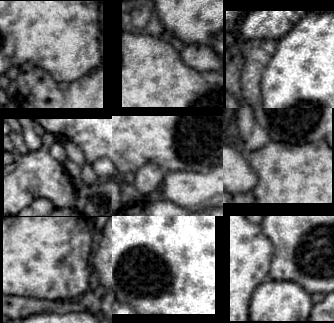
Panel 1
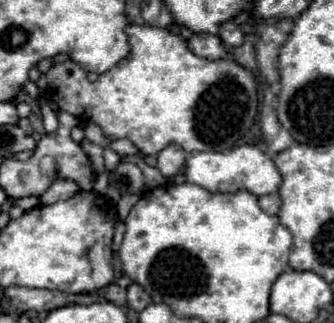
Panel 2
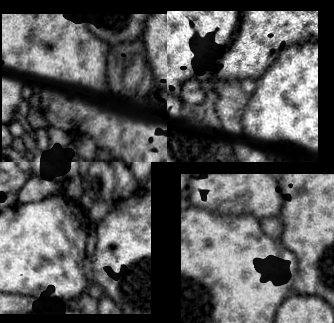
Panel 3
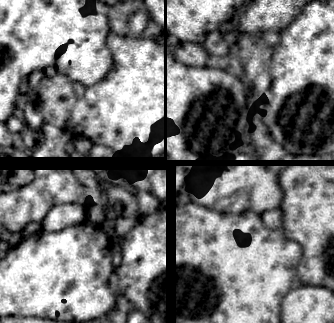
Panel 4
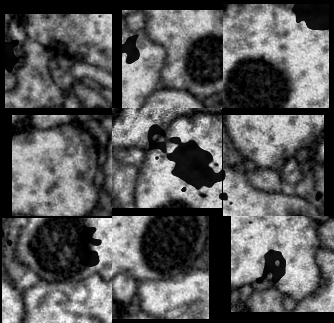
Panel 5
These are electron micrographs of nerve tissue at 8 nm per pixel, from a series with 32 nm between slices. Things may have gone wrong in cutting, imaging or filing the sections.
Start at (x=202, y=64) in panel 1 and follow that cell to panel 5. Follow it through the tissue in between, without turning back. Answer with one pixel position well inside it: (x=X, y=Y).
(x=269, y=180)

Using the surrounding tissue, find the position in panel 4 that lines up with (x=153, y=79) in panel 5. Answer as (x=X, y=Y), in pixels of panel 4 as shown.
(x=290, y=276)

